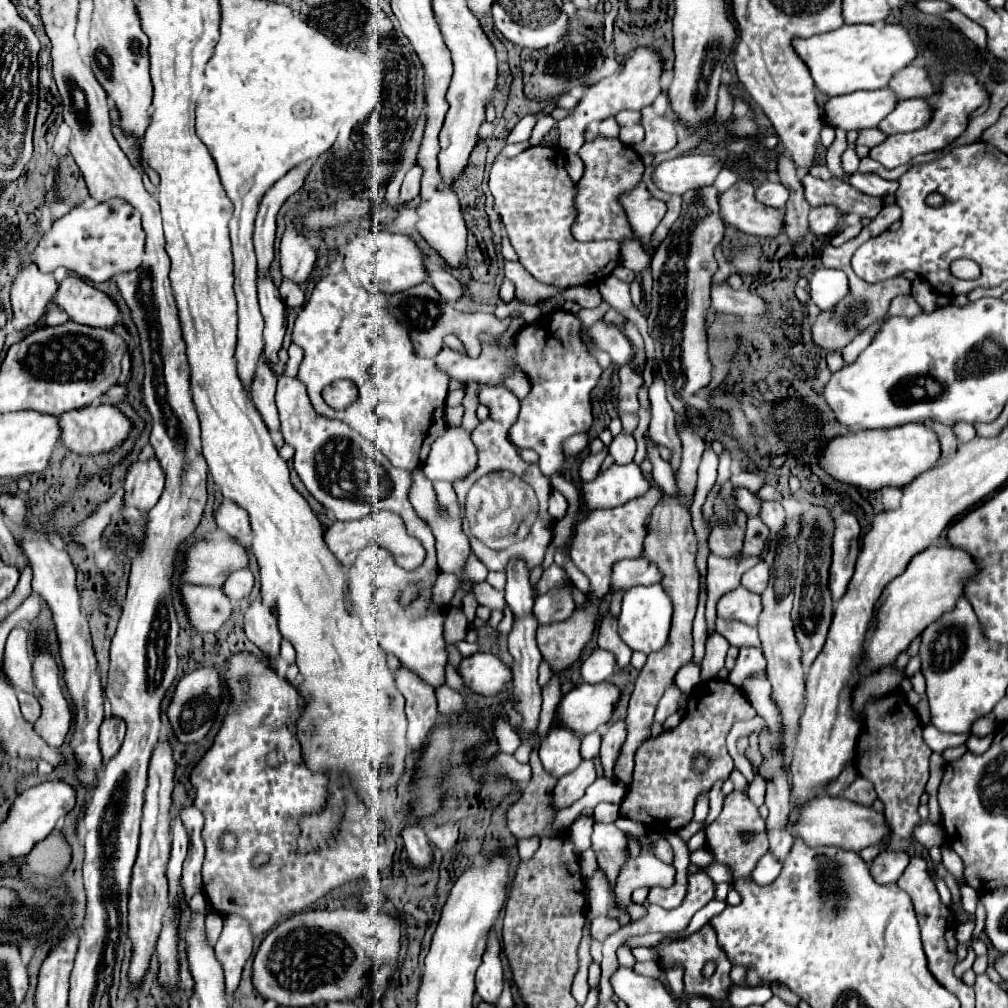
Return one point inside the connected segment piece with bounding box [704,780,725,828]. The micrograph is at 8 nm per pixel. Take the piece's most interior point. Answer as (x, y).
(716, 797)

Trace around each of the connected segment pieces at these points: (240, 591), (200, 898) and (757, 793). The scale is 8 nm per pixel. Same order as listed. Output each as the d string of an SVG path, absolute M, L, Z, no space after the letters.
M237 569L233 573L229 573L225 585L221 585L221 591L231 599L231 601L239 601L243 597L247 597L253 589L253 575L249 569Z
M195 893L193 897L191 897L191 903L189 903L189 907L191 907L191 911L195 911L195 913L209 913L209 903L207 903L207 897L203 895L203 893Z
M755 769L755 778L754 781L749 785L749 789L747 790L747 794L753 804L756 807L760 807L763 805L765 801L765 792L766 785L762 777L759 775L758 770Z

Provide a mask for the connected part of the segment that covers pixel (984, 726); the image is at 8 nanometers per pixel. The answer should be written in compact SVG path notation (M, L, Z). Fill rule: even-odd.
M981 717L973 723L971 727L971 733L973 735L979 735L979 737L985 737L989 733L993 733L993 725L995 725L995 719L989 719L989 717Z

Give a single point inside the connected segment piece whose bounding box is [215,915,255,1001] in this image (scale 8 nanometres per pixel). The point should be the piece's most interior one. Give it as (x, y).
(235, 945)

